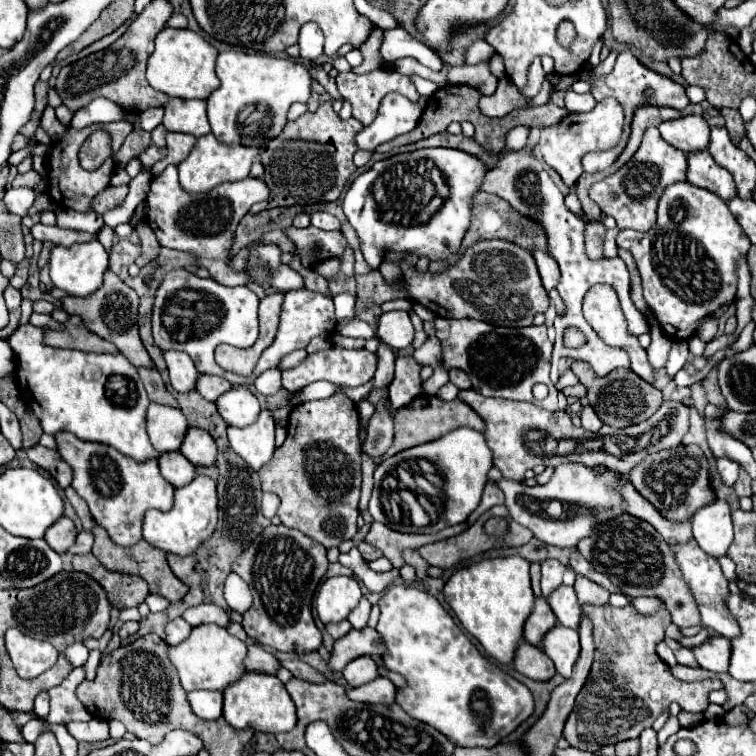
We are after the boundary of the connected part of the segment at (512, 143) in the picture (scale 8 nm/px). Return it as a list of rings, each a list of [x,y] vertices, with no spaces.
[[[522,125],[510,130],[506,137],[505,148],[513,151],[521,150],[526,145],[529,132],[530,128]]]

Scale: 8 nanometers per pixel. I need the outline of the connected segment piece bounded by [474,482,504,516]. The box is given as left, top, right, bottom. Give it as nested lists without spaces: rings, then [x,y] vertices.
[[[488,482],[486,488],[484,488],[484,494],[482,494],[482,502],[474,512],[480,516],[480,514],[484,514],[488,508],[492,508],[496,504],[504,504],[504,494],[502,494],[502,490],[498,488],[496,482]]]

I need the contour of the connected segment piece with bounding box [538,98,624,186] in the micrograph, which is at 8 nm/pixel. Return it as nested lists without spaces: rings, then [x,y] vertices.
[[[604,98],[596,104],[592,112],[586,114],[568,114],[558,124],[542,128],[540,136],[540,152],[544,156],[544,162],[552,166],[564,180],[566,186],[572,186],[580,174],[582,174],[582,156],[588,152],[605,151],[614,148],[622,138],[624,128],[624,112],[622,106],[614,98]]]

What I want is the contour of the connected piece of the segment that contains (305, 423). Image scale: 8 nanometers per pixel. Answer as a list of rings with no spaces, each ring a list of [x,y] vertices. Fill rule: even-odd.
[[[340,388],[324,400],[302,402],[292,408],[288,436],[276,458],[258,472],[262,490],[280,496],[278,516],[284,526],[300,530],[326,548],[354,538],[358,526],[358,498],[362,484],[362,452],[358,438],[358,408]]]

